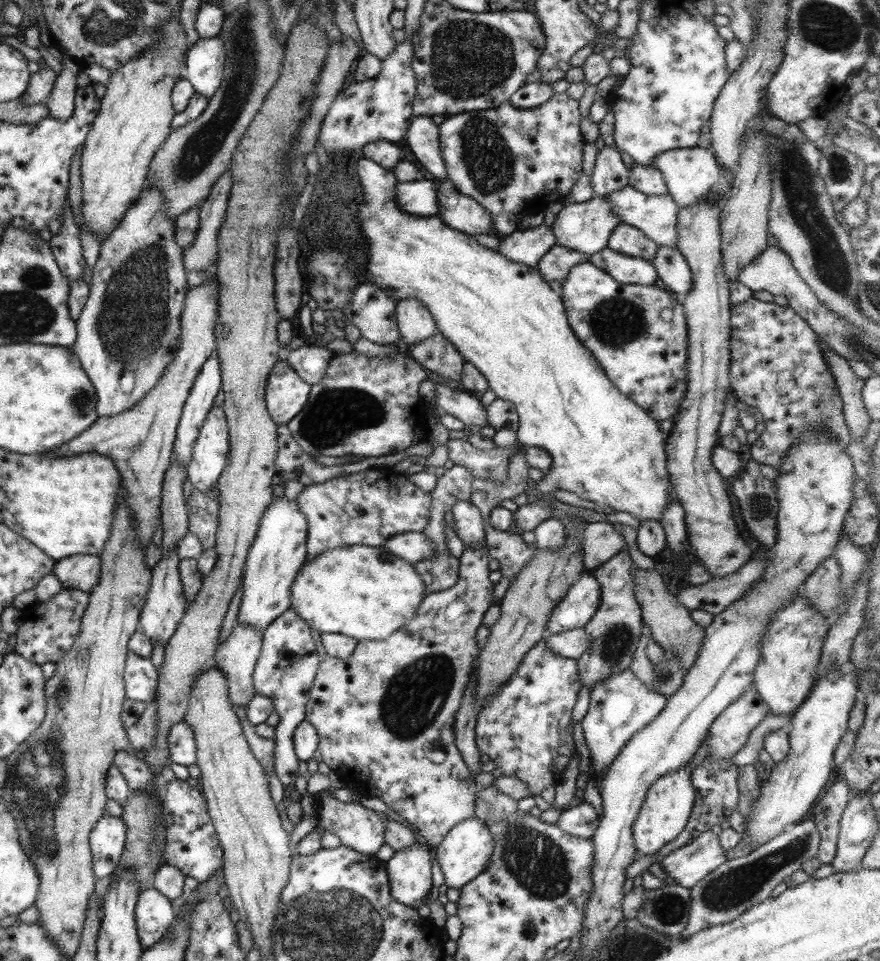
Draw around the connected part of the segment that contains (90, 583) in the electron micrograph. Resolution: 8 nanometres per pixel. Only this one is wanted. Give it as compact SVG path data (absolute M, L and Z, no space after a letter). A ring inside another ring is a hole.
M75 554L55 561L52 572L62 588L89 593L100 580L100 558L91 554Z

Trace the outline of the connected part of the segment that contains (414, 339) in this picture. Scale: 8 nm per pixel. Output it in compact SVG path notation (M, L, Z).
M408 296L395 305L399 343L402 346L417 344L436 332L429 311L416 299Z

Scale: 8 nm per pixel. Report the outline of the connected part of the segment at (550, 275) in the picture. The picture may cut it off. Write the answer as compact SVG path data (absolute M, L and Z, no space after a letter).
M556 244L541 257L536 267L546 283L552 280L562 282L572 266L580 262L589 262L589 257L579 251Z

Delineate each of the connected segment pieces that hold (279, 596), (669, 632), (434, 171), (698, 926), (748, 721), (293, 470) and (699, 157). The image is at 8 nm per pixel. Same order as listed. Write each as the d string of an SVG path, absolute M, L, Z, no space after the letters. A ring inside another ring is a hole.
M284 496L273 498L261 515L255 539L249 547L242 575L241 599L236 622L242 622L254 630L263 632L281 613L290 608L291 585L305 560L307 521L297 510L295 501L287 501Z
M635 568L632 575L634 576L633 582L636 584L635 600L641 609L642 624L650 628L650 638L657 642L664 652L672 652L683 670L689 670L699 652L704 637L704 628L689 617L688 608L685 608L671 593L666 591L664 585L666 579L662 578L655 569L648 573Z
M415 116L405 133L406 144L415 160L433 176L436 181L446 180L446 168L443 162L437 125L429 116Z
M812 820L792 823L767 842L739 858L727 857L710 875L690 890L690 914L687 925L676 938L689 938L704 928L731 922L745 910L770 898L771 890L786 877L800 870L803 863L816 856L820 834Z
M745 689L725 710L722 710L715 720L711 721L706 734L709 745L709 756L699 763L690 772L690 781L694 788L695 800L690 810L689 818L683 830L671 839L671 842L664 844L657 853L640 856L625 868L625 879L631 880L639 875L643 870L647 870L651 862L657 858L661 860L668 852L691 842L699 834L709 831L711 826L719 825L733 811L736 810L738 790L737 790L737 766L732 764L731 755L734 755L747 741L749 733L768 715L770 710L761 700L757 691Z
M277 425L277 456L275 456L275 481L297 480L303 486L319 484L340 474L353 474L372 467L370 458L343 465L321 466L313 457L299 449L285 425Z
M695 145L690 149L666 150L654 158L653 165L662 174L667 194L676 202L678 208L699 203L715 203L725 198L731 188L733 171L724 169L711 150Z

